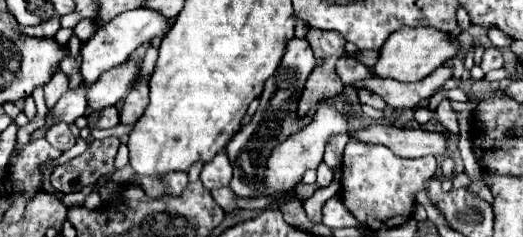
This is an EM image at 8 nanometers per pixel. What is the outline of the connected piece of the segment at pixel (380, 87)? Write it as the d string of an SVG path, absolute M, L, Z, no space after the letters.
M438 67L438 71L432 71L426 79L418 83L398 83L394 79L370 77L366 81L354 83L354 89L378 93L394 109L412 109L420 99L430 97L444 81L448 81L450 73L452 71L448 67Z

